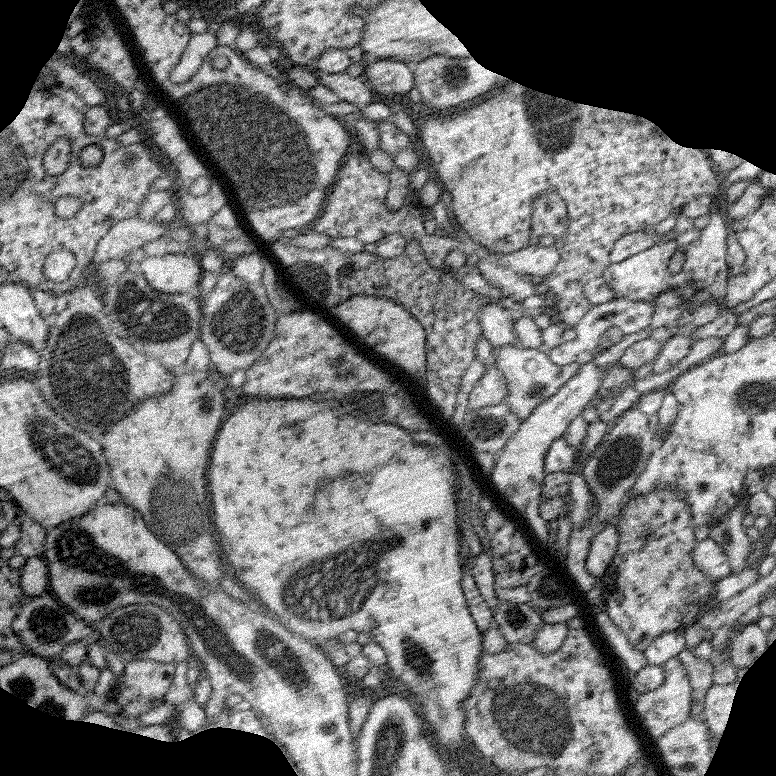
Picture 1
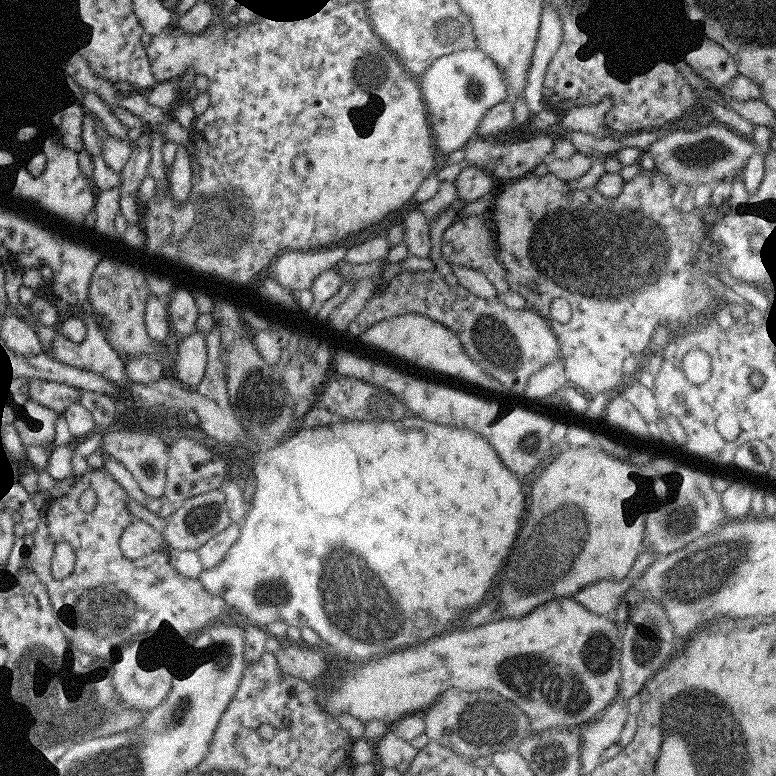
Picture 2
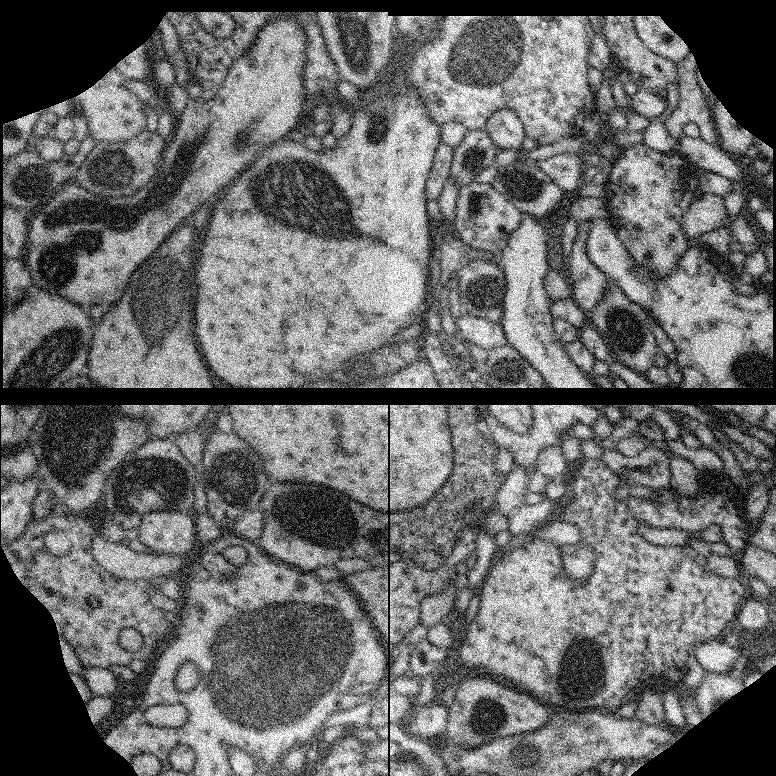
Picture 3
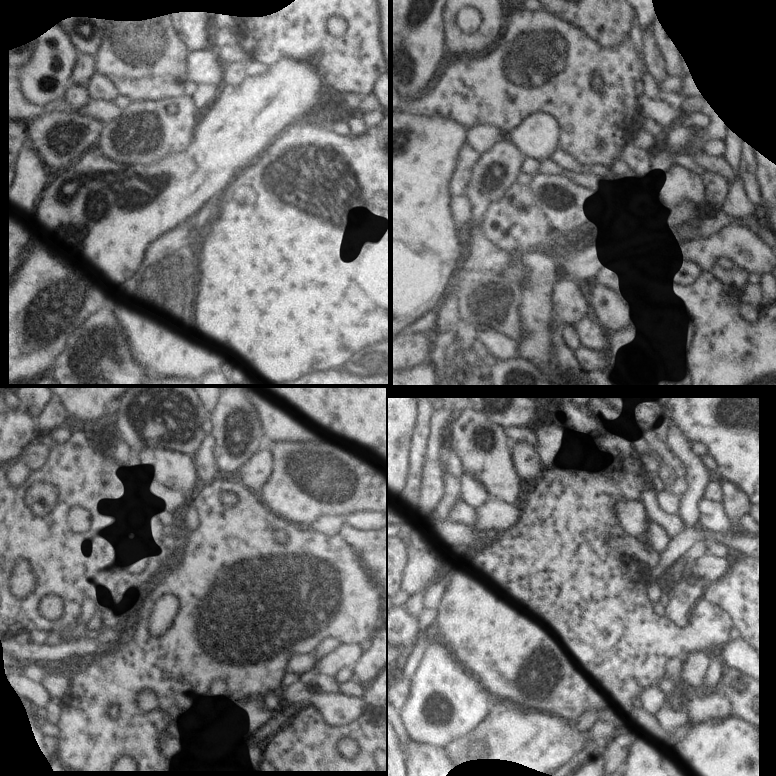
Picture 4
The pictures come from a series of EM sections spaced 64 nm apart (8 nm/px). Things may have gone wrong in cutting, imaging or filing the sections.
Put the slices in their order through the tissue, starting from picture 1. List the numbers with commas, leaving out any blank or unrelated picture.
1, 3, 4, 2

